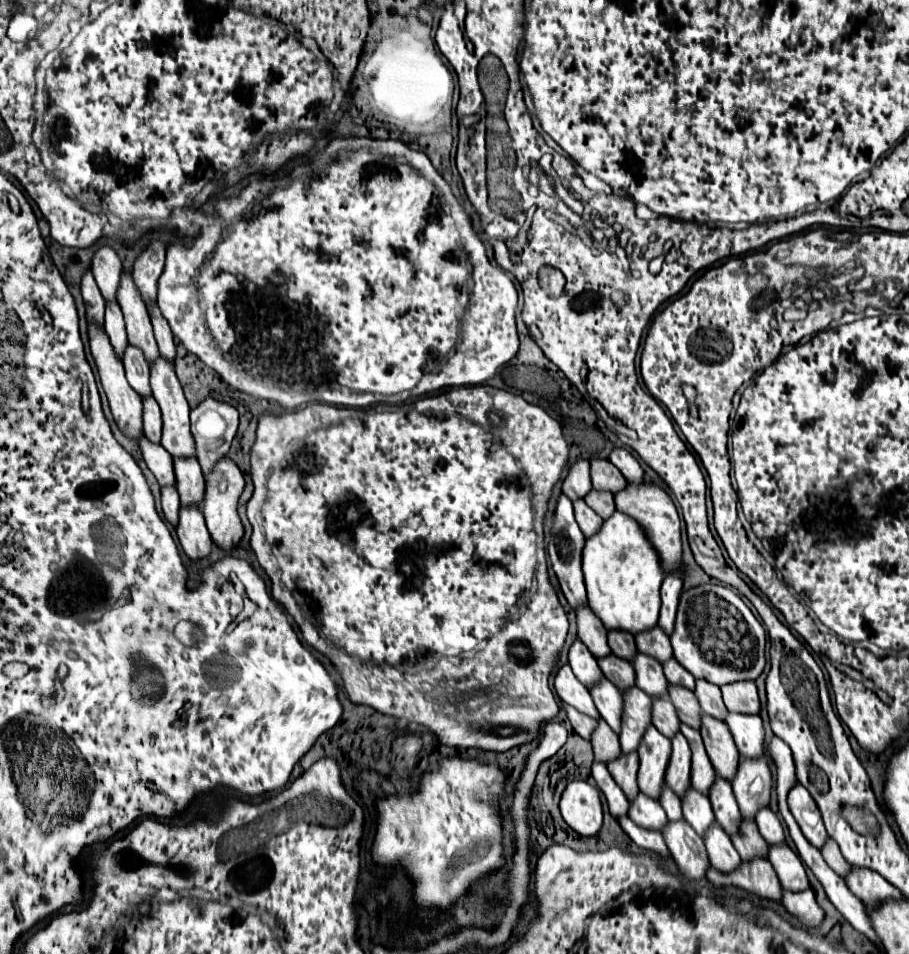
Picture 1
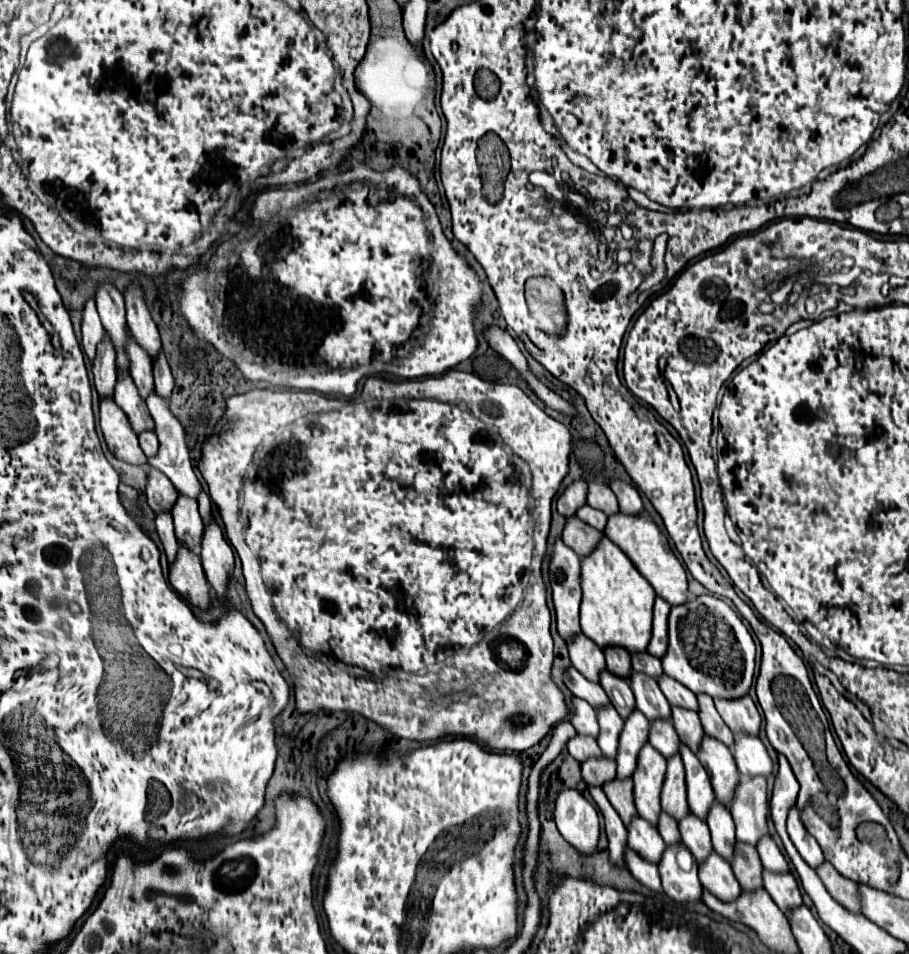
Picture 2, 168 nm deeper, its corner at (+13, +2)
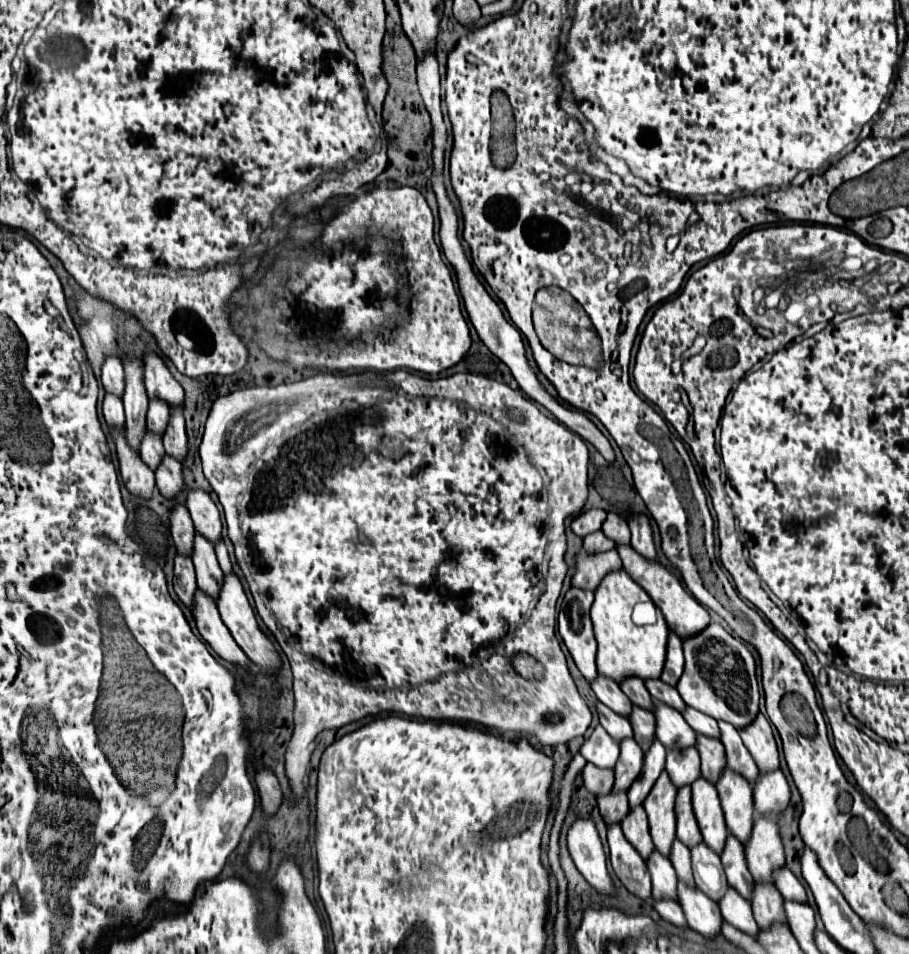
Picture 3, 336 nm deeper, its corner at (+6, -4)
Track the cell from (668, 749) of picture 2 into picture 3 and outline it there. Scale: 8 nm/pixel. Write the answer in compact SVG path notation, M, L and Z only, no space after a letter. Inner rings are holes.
M694 747L686 749L668 749L666 753L666 771L676 787L694 783L700 775L700 757Z

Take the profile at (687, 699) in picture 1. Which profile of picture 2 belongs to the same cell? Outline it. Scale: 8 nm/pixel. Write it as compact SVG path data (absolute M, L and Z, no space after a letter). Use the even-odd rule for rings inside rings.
M673 707L673 715L671 715L671 721L681 737L681 741L693 751L697 753L699 747L701 747L701 741L705 737L705 731L703 731L703 725L699 721L699 715L697 713L691 713L689 709L675 709Z

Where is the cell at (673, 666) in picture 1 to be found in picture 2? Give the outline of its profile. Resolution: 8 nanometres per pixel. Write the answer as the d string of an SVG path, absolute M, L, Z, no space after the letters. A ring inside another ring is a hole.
M663 675L659 681L659 687L663 691L663 695L667 697L667 701L673 707L681 707L681 709L691 709L691 711L699 711L699 703L695 693L691 693L689 689L685 689L679 681L673 681L671 677Z

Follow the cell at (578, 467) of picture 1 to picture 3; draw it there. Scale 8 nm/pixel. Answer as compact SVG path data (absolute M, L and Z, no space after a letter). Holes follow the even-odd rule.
M592 507L592 509L588 509L588 511L582 511L578 517L574 517L570 527L572 527L572 531L574 531L576 535L584 537L584 535L588 535L588 533L592 533L592 531L598 531L598 529L602 527L604 519L606 519L606 511Z

